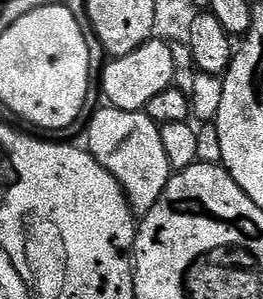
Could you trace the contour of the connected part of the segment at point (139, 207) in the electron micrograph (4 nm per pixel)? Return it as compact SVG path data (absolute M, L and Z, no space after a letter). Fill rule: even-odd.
M103 109L93 116L92 123L88 126L86 149L88 153L96 157L98 164L102 164L102 168L106 168L106 172L110 172L110 176L114 176L120 181L120 187L128 196L128 205L132 207L137 215L143 216L148 213L150 208L154 208L154 204L166 188L168 179L174 173L170 160L167 159L166 151L162 146L160 126L157 125L155 120L148 118L146 113L138 110Z

